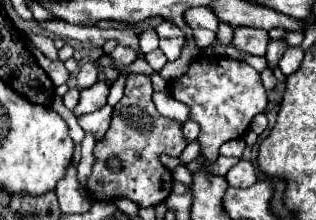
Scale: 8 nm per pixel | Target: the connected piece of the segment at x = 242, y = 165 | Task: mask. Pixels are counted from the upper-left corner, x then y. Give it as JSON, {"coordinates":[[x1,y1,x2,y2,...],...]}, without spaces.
{"coordinates":[[239,160,225,176,225,180,235,186,235,188,249,188,253,186,259,178,257,178,257,170,253,168,253,164,249,160]]}

